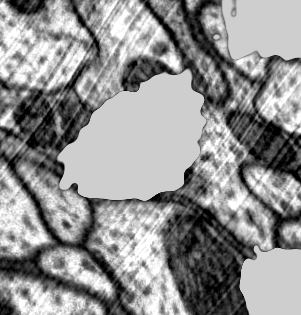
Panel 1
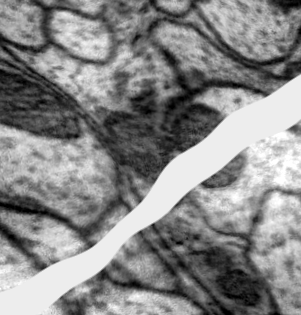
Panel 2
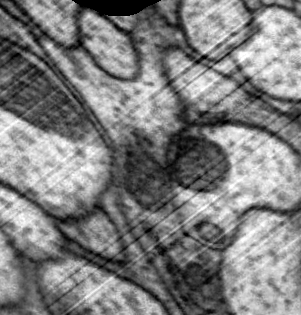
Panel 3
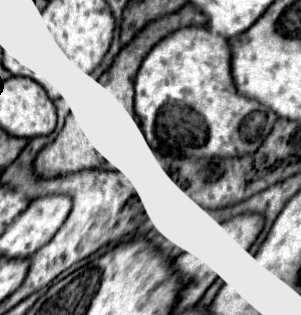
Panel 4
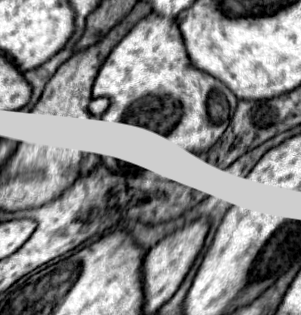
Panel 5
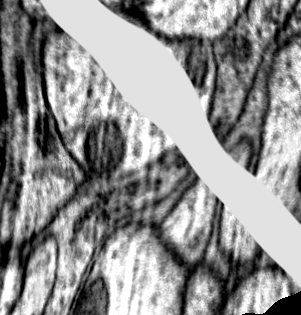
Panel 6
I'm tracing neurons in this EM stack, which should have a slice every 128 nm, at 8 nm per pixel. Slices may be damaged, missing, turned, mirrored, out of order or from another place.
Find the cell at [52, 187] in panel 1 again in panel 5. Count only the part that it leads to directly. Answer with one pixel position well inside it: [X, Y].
[164, 271]

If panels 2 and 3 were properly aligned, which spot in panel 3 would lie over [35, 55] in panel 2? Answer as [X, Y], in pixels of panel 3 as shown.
[68, 57]

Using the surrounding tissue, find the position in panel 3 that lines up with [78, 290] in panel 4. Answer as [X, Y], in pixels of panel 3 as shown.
[55, 100]

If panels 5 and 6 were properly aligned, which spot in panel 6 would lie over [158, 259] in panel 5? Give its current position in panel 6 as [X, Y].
[188, 201]

